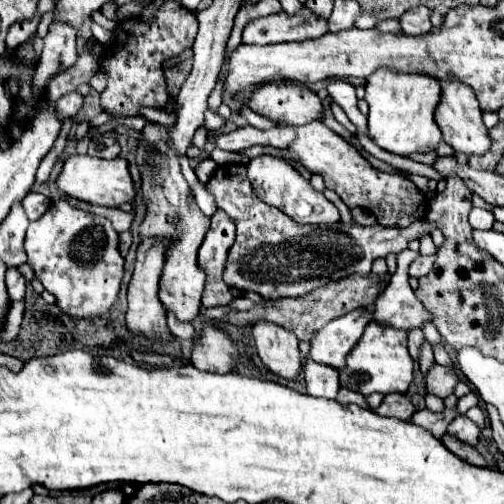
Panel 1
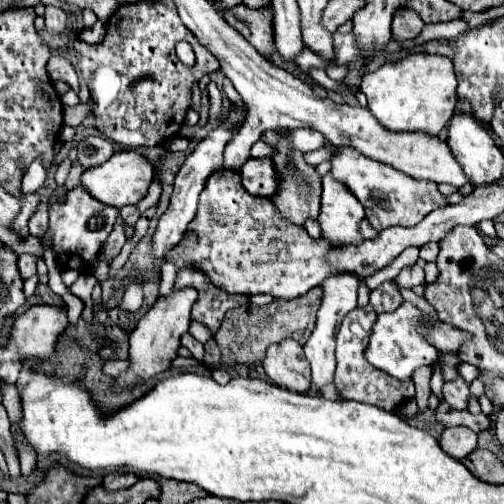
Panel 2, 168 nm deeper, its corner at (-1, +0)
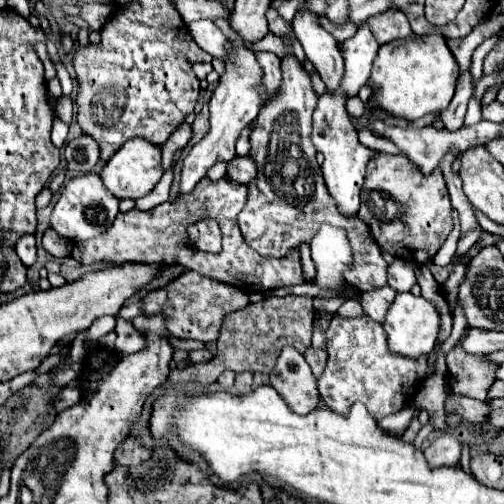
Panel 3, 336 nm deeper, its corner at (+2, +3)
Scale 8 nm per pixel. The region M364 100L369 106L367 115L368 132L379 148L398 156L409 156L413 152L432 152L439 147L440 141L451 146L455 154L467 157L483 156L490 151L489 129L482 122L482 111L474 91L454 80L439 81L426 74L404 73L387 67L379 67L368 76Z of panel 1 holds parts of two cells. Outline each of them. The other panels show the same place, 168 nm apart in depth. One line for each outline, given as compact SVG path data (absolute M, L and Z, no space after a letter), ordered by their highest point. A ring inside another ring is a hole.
M379 67L368 76L364 100L369 106L368 132L379 148L398 156L436 151L442 141L435 111L442 95L441 81L426 74L404 73Z
M454 80L441 81L442 95L436 107L435 121L440 127L442 139L451 146L455 154L467 157L483 156L490 151L489 129L482 122L482 111L474 91Z

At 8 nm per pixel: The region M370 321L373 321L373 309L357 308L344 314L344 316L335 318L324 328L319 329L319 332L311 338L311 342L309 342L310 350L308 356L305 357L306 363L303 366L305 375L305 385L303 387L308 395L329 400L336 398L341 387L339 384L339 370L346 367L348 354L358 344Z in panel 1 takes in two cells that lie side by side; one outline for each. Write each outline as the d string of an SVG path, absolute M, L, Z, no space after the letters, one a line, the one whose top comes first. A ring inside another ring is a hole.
M357 308L335 318L311 338L308 356L319 364L343 370L348 354L358 344L370 321L373 321L372 308Z
M309 356L305 357L305 360L306 363L303 366L305 385L303 387L306 393L319 398L335 399L341 387L337 368L319 364Z

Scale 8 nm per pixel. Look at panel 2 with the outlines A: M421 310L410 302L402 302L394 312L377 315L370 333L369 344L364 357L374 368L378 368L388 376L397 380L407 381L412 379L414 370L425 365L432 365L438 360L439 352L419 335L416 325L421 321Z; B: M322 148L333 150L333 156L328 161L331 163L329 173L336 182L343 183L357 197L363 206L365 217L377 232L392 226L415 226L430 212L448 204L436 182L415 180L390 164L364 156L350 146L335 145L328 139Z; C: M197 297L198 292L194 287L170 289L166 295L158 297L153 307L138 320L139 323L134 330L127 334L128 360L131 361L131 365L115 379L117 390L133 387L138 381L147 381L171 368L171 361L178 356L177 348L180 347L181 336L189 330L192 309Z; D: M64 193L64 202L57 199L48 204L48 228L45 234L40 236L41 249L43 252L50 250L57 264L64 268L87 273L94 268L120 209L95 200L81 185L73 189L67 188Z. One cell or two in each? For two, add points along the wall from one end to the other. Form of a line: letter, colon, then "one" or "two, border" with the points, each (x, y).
A: one
B: one
C: one
D: one

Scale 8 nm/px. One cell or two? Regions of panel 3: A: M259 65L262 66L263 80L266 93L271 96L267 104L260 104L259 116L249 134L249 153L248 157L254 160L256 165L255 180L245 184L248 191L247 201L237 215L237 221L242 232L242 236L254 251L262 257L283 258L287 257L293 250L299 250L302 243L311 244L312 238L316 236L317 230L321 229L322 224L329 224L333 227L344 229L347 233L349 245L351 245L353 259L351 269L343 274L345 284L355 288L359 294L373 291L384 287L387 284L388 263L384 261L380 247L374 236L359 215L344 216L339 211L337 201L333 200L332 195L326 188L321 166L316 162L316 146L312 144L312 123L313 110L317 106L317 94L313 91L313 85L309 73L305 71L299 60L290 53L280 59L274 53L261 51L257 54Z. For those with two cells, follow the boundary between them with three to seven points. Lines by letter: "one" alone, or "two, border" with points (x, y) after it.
A: two, border (281, 59), (280, 86), (272, 97)

